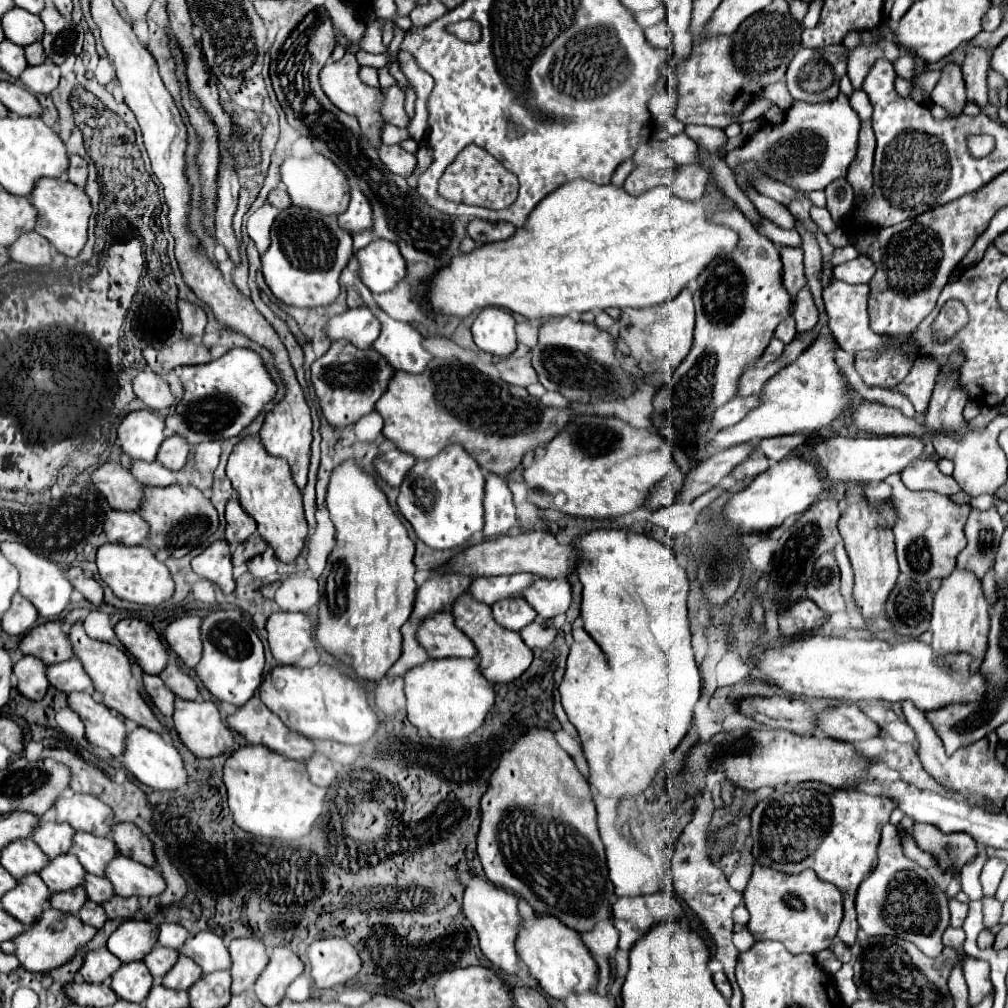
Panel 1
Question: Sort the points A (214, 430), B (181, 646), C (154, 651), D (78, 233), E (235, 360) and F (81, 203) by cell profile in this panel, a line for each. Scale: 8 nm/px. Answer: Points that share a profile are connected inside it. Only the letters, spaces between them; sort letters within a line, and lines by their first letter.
A E
B
C
D F

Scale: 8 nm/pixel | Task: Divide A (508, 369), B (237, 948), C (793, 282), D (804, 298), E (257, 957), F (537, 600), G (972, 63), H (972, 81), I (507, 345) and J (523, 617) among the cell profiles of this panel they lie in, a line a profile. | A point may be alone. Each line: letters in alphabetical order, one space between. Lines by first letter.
A
B E
C
D
F
G H
I
J

